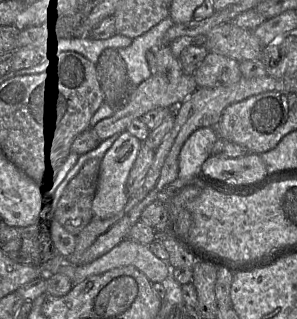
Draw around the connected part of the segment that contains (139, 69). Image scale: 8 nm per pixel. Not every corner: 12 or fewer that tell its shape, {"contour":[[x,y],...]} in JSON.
{"contour":[[168,17],[121,53],[134,87],[152,76],[147,52],[178,24]]}

